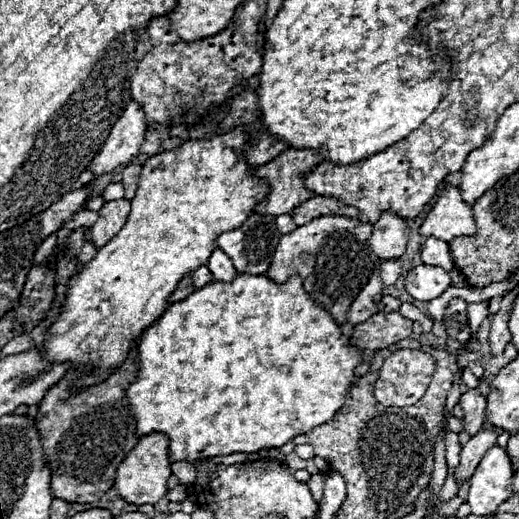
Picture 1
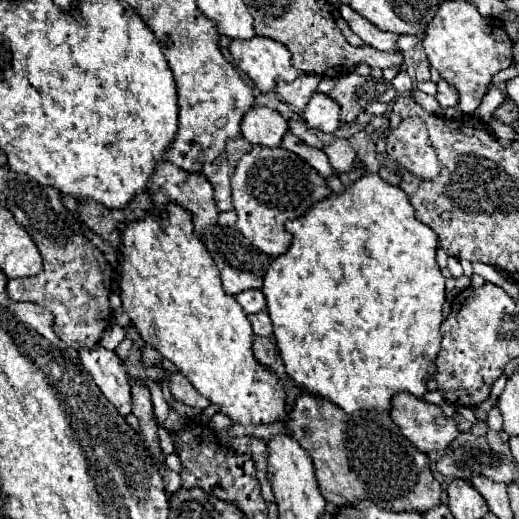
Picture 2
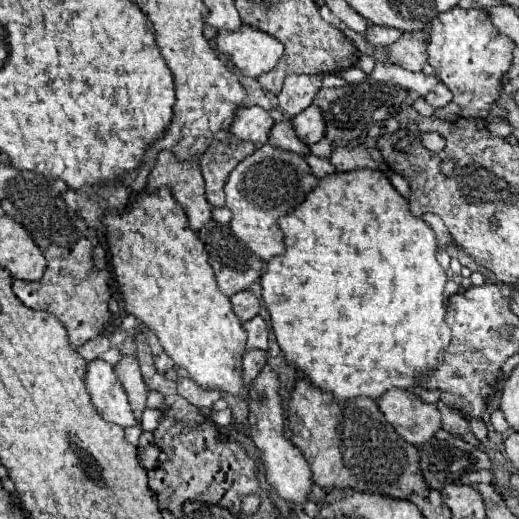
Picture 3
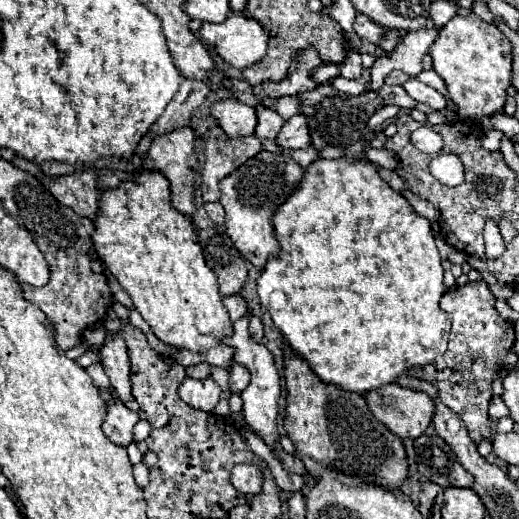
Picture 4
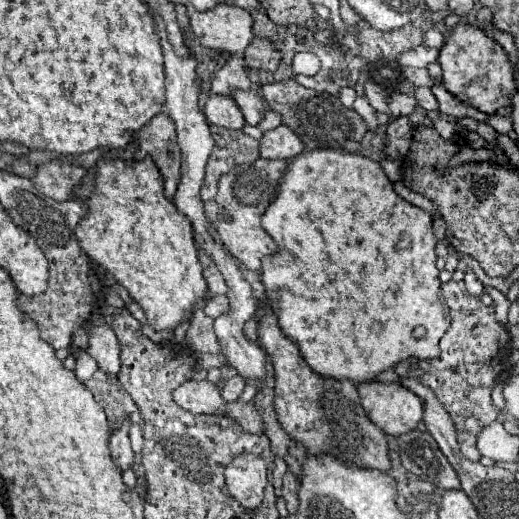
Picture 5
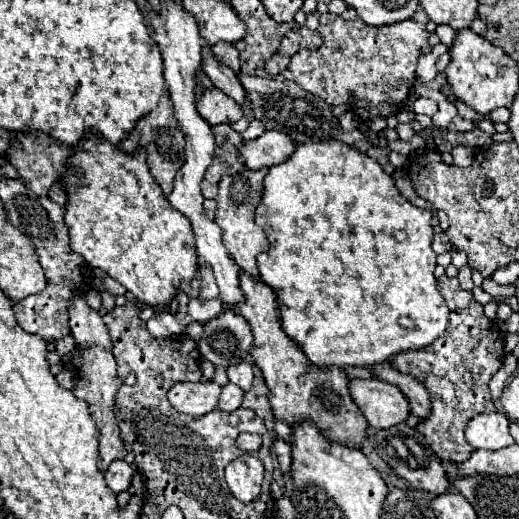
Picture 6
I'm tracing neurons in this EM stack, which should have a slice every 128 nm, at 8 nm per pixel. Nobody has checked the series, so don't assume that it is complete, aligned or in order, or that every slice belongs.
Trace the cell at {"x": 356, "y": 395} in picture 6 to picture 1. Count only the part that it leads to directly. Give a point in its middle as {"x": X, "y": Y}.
{"x": 141, "y": 478}

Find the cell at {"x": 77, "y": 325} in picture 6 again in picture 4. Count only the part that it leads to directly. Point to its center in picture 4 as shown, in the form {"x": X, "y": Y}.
{"x": 116, "y": 361}

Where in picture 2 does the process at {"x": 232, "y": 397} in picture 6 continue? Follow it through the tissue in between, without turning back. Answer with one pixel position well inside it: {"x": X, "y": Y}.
{"x": 264, "y": 348}

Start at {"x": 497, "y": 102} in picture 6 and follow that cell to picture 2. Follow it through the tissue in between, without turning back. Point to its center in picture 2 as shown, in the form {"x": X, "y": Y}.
{"x": 467, "y": 49}

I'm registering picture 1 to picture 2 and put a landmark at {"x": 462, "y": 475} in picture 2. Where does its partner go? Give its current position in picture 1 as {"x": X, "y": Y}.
{"x": 108, "y": 514}

